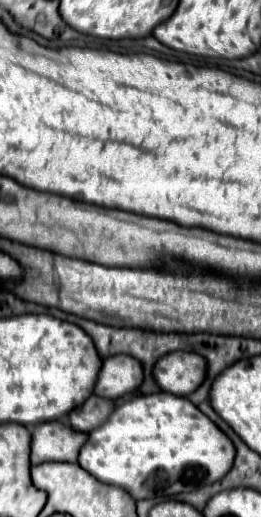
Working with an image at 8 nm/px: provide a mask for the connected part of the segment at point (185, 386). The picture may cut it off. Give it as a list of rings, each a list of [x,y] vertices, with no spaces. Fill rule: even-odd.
[[[170,352],[156,364],[154,376],[162,390],[188,396],[206,378],[206,358],[192,352]]]

